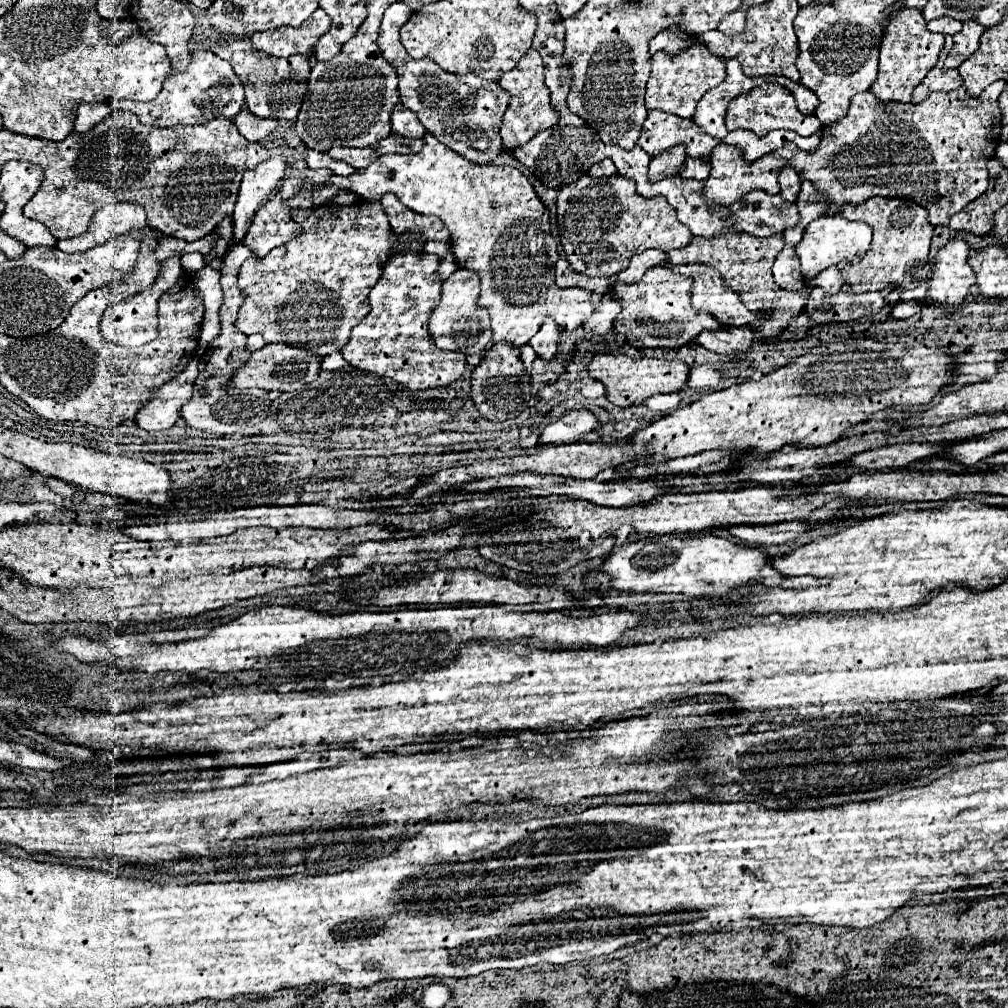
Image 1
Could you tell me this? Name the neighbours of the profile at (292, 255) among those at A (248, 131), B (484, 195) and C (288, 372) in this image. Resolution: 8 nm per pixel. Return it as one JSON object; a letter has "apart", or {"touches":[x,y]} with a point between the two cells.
{"A":"apart","B":{"touches":[310,207]},"C":{"touches":[297,347]}}

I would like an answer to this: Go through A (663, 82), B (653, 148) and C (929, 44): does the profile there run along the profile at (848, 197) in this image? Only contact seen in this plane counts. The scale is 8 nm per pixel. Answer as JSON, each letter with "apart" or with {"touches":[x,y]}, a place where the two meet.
{"A":"apart","B":{"touches":[712,152]},"C":{"touches":[887,101]}}

